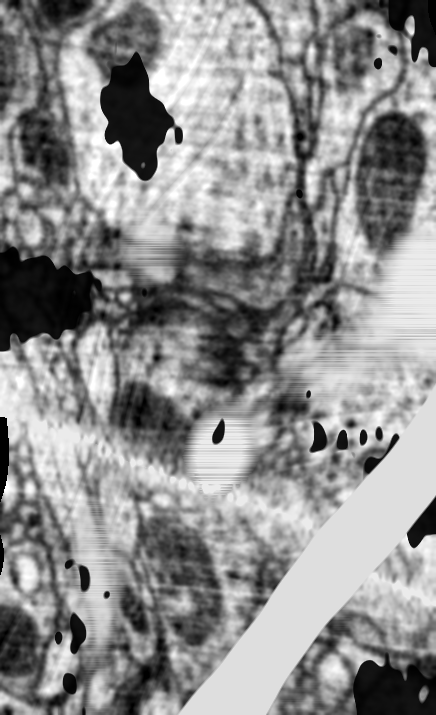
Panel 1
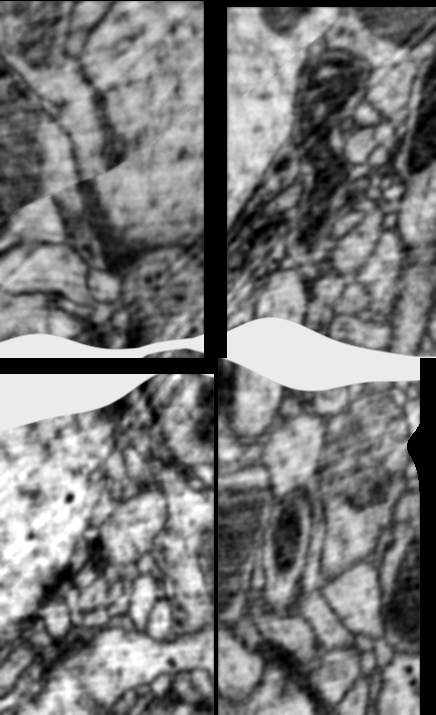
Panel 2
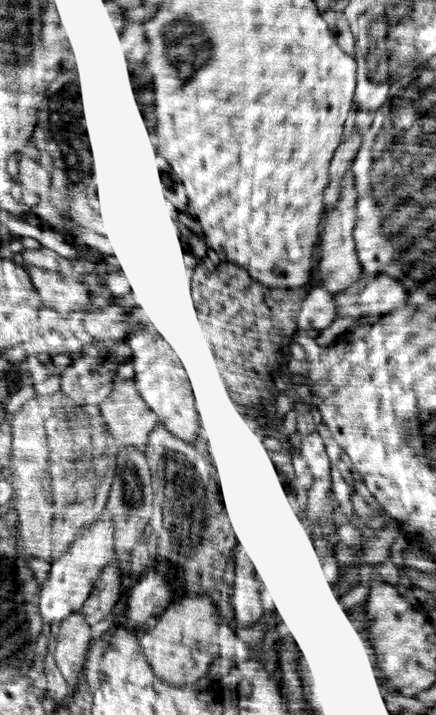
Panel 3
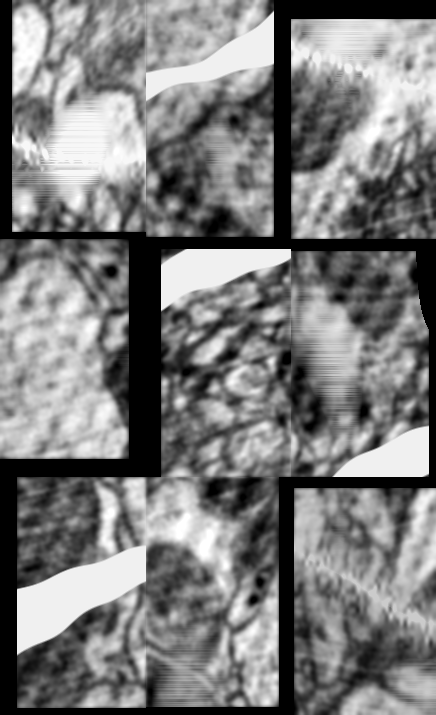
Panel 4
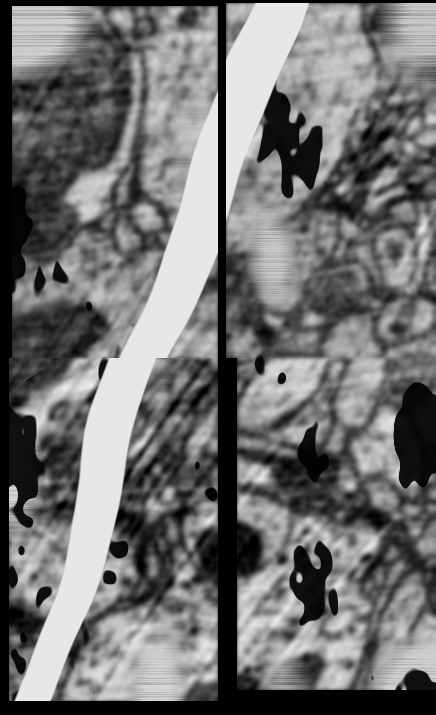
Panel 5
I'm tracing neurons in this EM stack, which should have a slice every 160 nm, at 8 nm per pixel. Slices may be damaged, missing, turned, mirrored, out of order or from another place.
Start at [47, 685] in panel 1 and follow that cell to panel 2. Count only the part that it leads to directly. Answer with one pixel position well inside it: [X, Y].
[352, 592]

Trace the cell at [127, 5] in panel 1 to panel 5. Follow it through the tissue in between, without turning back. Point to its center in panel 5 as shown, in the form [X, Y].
[288, 87]

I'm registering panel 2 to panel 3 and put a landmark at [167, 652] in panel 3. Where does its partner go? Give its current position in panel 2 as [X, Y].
[226, 647]

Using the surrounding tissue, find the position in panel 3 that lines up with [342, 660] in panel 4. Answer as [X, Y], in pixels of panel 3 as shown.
[229, 572]

